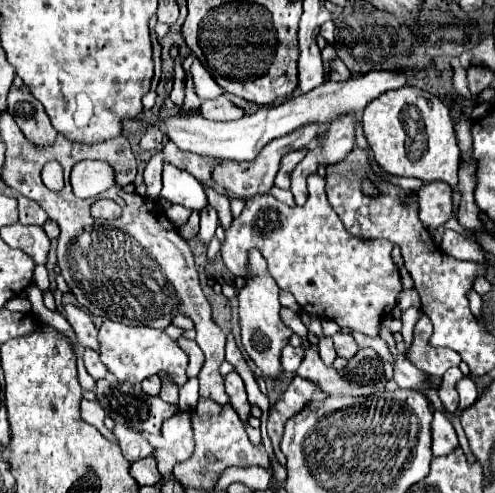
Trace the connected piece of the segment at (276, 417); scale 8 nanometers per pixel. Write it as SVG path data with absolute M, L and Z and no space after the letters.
M294 375L292 381L288 383L288 387L284 389L284 393L280 395L280 399L276 401L276 405L272 405L268 411L268 437L272 439L274 453L282 465L286 463L286 457L280 451L280 439L282 439L284 423L288 419L292 419L294 415L298 415L312 401L316 391L318 391L316 383Z

